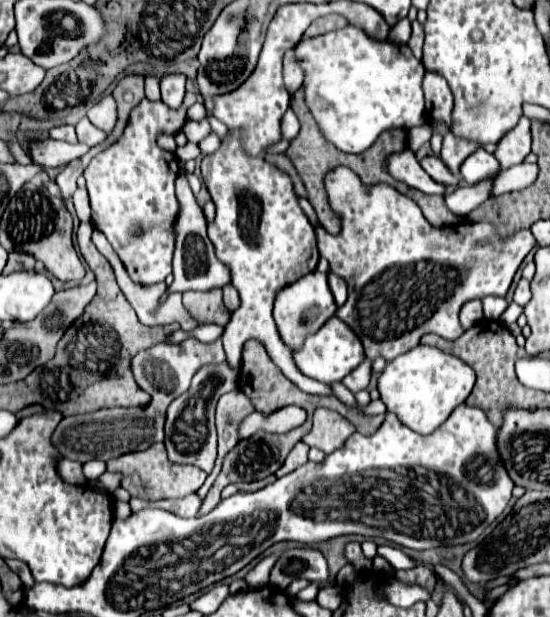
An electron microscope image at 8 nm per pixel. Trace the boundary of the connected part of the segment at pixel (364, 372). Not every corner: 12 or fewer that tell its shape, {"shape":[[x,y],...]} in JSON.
{"shape":[[365,358],[343,384],[355,392],[367,388],[371,360]]}

